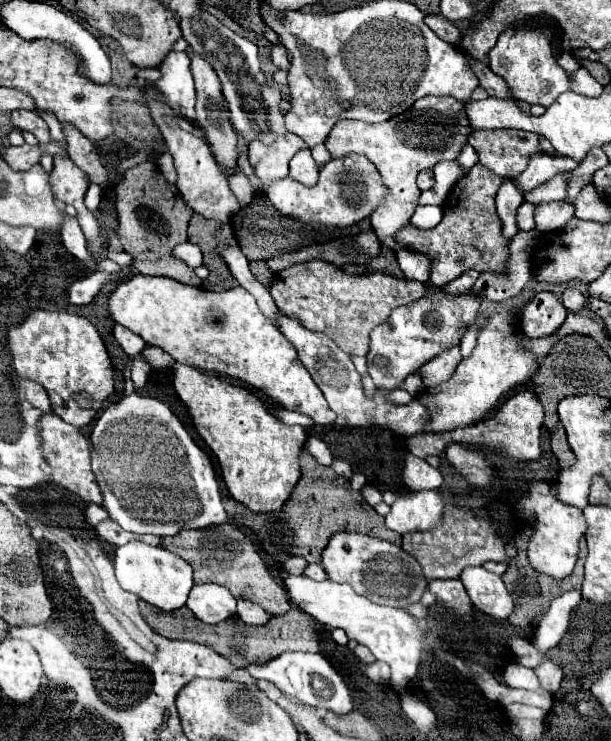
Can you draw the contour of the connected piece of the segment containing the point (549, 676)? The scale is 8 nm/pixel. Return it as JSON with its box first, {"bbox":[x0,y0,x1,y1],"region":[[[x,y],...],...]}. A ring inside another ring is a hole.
{"bbox":[534,658,562,692],"region":[[[544,658],[544,662],[534,672],[536,672],[536,676],[538,676],[538,680],[540,680],[544,690],[548,690],[548,692],[556,692],[558,690],[562,668],[556,662],[552,662],[550,658]]]}

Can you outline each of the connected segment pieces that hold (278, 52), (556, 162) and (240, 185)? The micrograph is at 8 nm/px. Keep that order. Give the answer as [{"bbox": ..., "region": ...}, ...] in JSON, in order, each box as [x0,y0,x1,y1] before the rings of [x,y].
[{"bbox":[272,46,290,70],"region":[[[272,46],[272,62],[280,68],[280,70],[286,70],[290,66],[290,60],[286,56],[286,48],[284,46]]]},{"bbox":[514,154,578,194],"region":[[[536,154],[532,156],[528,168],[518,176],[514,178],[514,184],[518,186],[518,190],[522,194],[534,190],[536,186],[548,182],[554,174],[558,172],[566,172],[566,170],[574,170],[578,164],[570,158],[564,158],[564,156],[548,156],[548,154]]]},{"bbox":[230,174,256,206],"region":[[[234,174],[234,176],[232,176],[230,190],[240,198],[240,206],[247,206],[250,204],[256,192],[244,174]]]}]

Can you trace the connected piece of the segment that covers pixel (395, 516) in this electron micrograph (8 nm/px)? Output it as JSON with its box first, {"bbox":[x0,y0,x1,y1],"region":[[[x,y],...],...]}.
{"bbox":[386,490,444,534],"region":[[[414,490],[398,496],[386,514],[386,526],[398,534],[426,532],[442,522],[444,496],[440,490]]]}

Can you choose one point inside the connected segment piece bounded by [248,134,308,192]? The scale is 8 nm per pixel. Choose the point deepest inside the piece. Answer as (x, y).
(270, 163)

